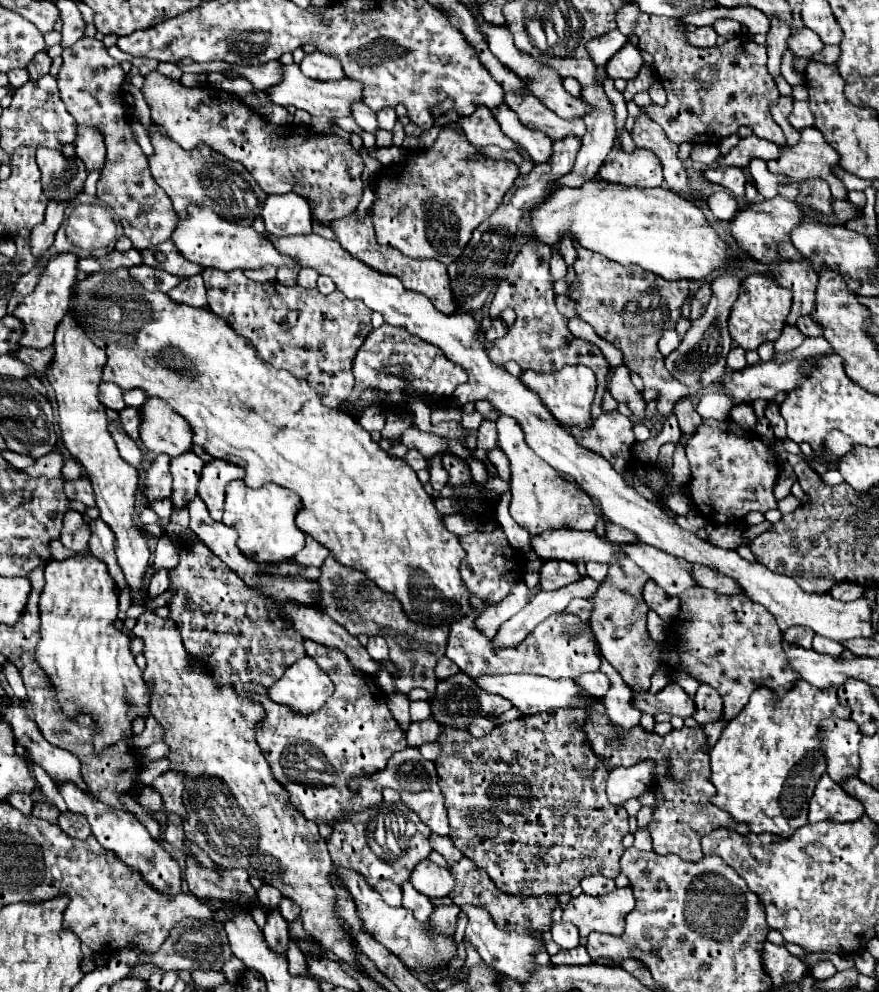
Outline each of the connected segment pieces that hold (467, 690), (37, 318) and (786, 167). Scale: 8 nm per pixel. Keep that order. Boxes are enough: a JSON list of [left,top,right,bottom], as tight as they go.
[[429,671,513,729],[15,253,79,349],[769,127,847,199]]

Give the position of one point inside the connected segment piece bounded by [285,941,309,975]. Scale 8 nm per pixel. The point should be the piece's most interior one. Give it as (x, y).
(296, 960)

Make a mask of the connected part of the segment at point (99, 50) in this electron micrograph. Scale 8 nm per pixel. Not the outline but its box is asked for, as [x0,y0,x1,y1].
[57,37,179,251]

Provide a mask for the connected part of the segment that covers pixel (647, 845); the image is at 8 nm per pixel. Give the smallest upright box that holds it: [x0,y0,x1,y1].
[635,827,652,851]

